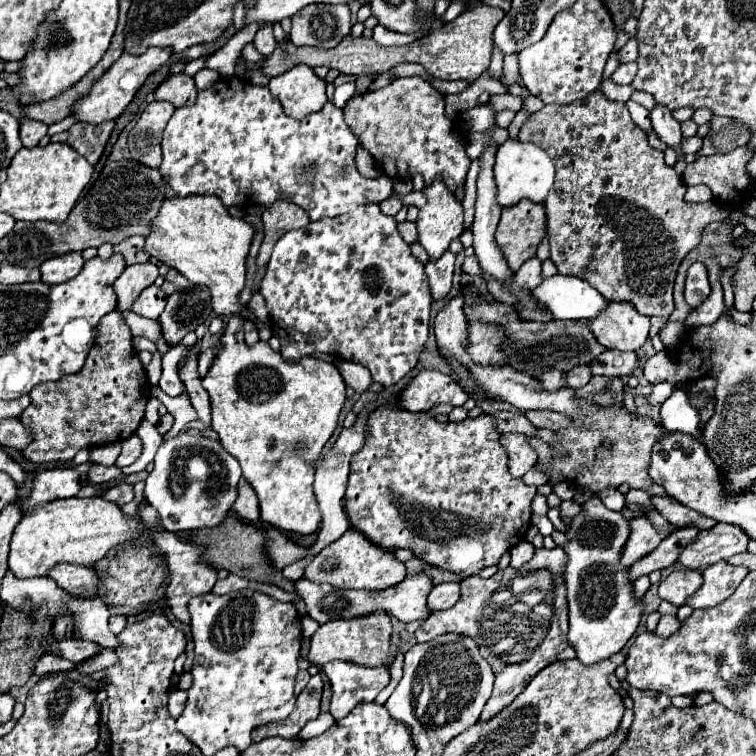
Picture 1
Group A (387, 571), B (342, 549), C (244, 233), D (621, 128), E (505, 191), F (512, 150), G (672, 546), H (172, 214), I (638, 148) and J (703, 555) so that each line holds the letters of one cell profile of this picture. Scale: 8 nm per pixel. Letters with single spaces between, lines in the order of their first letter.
A B
C H
D I
E F
G
J

